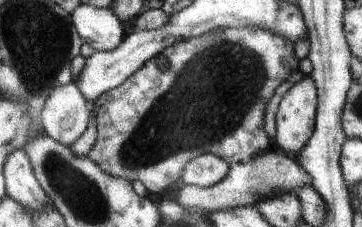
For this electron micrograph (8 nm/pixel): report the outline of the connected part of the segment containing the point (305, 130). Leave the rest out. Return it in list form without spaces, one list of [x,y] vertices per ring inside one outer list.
[[[304,76],[282,98],[276,110],[276,144],[296,154],[312,136],[316,124],[318,90],[312,76]]]

